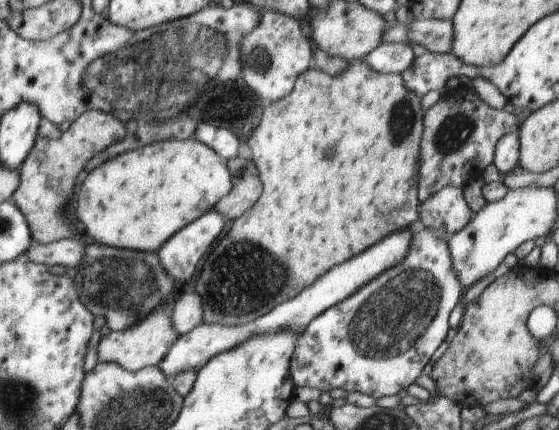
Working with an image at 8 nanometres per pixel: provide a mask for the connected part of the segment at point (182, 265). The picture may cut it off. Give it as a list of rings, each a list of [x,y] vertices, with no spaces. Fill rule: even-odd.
[[[212,208],[174,233],[158,249],[158,259],[166,275],[171,279],[176,277],[178,281],[188,281],[196,273],[195,265],[224,231],[225,221],[225,217]]]

